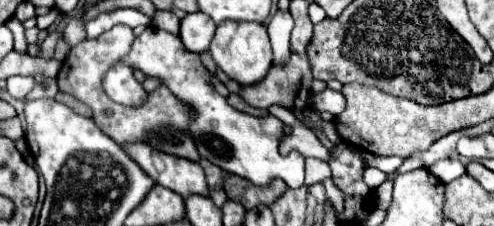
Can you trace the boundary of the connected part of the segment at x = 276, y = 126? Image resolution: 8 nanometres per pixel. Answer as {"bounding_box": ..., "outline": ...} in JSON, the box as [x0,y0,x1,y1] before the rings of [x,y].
{"bounding_box":[102,25,304,189],"outline":[[[150,25],[144,33],[140,33],[134,39],[132,51],[112,67],[112,71],[122,71],[118,73],[120,77],[116,79],[116,87],[112,87],[112,71],[108,71],[108,75],[102,81],[106,95],[112,99],[114,93],[114,101],[120,105],[132,103],[132,95],[142,93],[142,85],[132,77],[134,69],[140,69],[146,77],[166,79],[170,91],[184,105],[192,107],[192,111],[196,113],[196,121],[192,123],[192,137],[196,139],[196,147],[204,159],[212,161],[214,165],[228,173],[248,179],[254,185],[268,185],[274,179],[282,179],[292,189],[304,185],[304,157],[298,151],[290,151],[288,155],[278,153],[284,123],[272,115],[254,117],[230,107],[226,99],[212,89],[208,81],[208,71],[200,63],[200,57],[196,53],[186,51],[178,37]]]}

